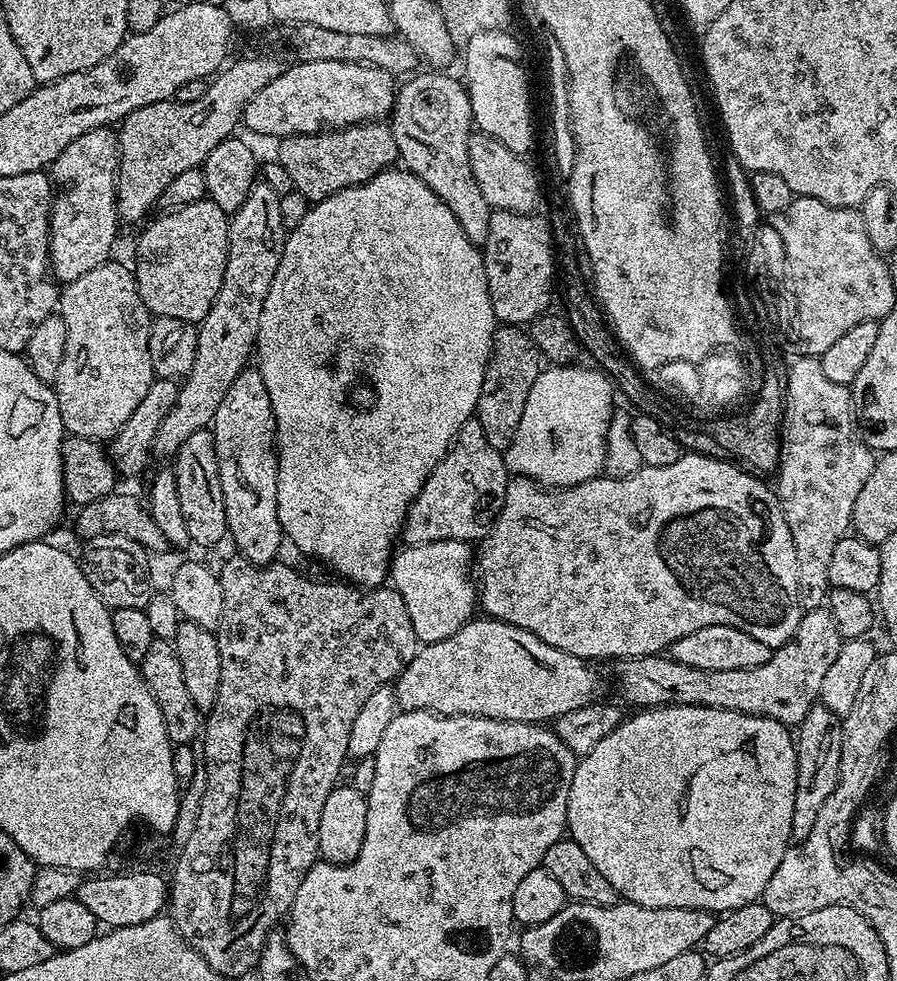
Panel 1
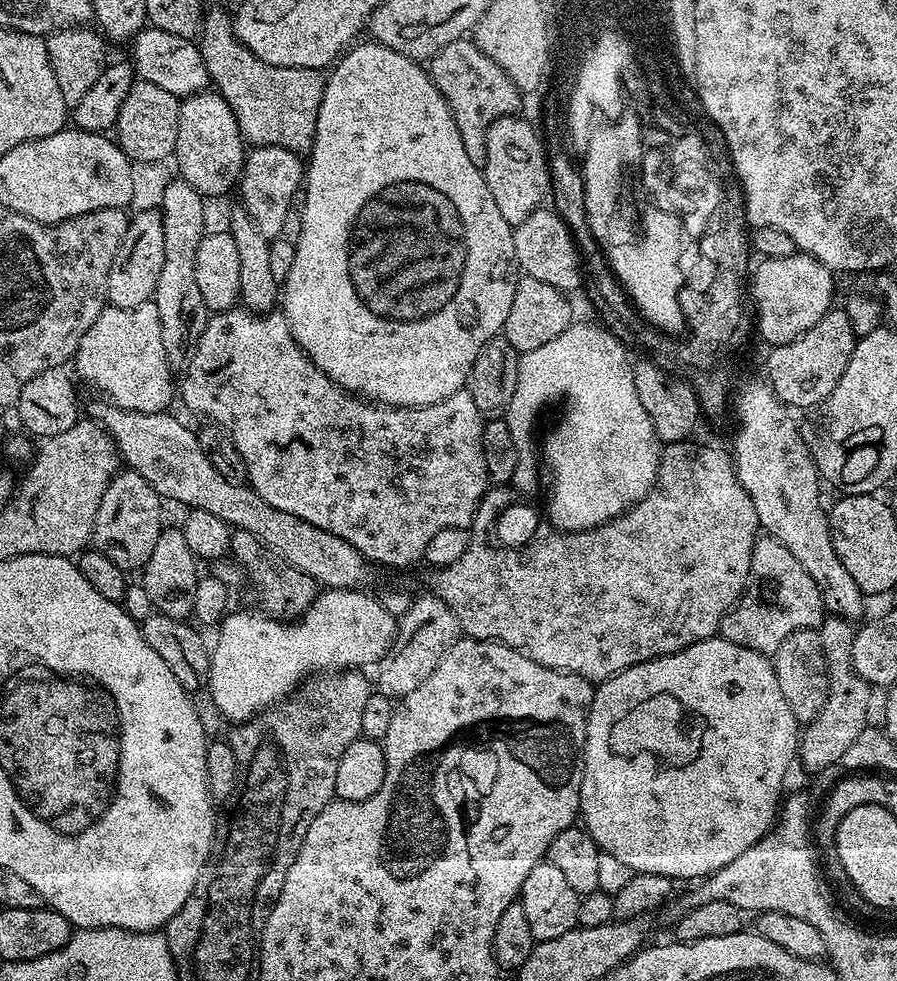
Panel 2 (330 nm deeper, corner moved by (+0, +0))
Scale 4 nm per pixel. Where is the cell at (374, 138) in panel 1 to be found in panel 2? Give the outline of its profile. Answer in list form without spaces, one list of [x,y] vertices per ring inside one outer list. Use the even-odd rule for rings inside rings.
[[[209,7],[204,13],[202,35],[198,43],[202,62],[206,62],[209,81],[215,91],[234,110],[234,118],[240,127],[240,135],[252,146],[282,146],[297,154],[311,153],[312,143],[316,137],[318,106],[322,106],[325,73],[319,68],[287,68],[264,64],[241,40],[237,40],[236,31],[232,29],[233,17],[220,8]]]

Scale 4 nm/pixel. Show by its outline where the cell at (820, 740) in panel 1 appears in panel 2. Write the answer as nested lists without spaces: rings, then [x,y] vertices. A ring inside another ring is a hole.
[[[828,614],[818,631],[822,654],[828,667],[828,697],[818,718],[812,720],[800,733],[798,764],[808,772],[824,772],[827,768],[840,764],[842,754],[846,754],[846,749],[853,744],[854,738],[858,738],[858,734],[862,734],[862,730],[869,727],[868,703],[871,702],[874,692],[873,685],[867,684],[852,665],[853,621]]]

